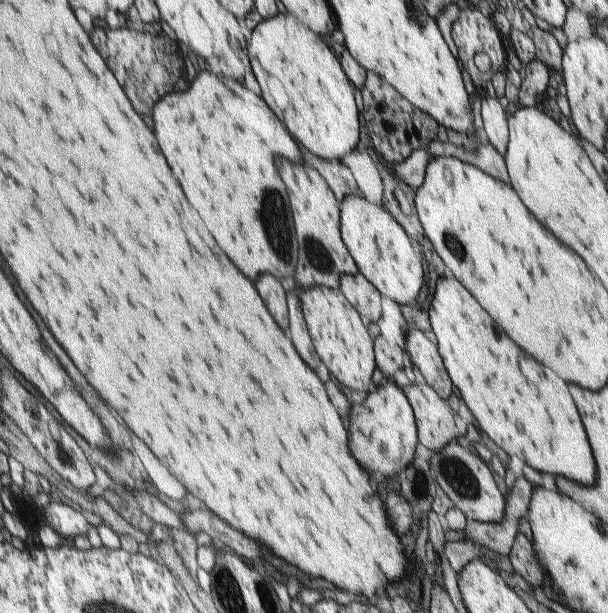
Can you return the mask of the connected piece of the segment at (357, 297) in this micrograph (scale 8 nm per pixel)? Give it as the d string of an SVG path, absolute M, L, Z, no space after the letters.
M359 272L355 275L343 276L340 284L340 292L351 305L363 312L363 321L366 324L377 323L382 314L382 295L373 284Z

